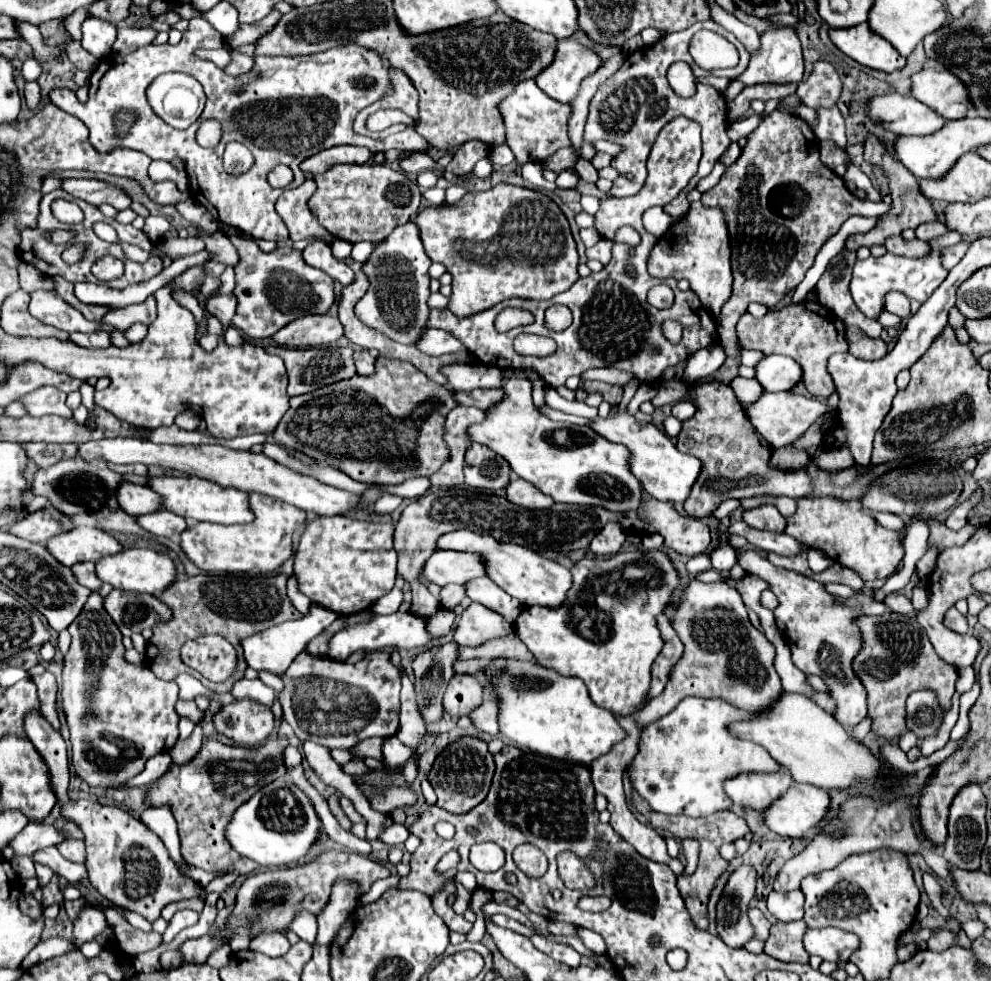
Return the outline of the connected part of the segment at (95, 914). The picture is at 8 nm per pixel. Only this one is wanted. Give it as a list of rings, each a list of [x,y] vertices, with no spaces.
[[[86,909],[86,913],[78,917],[78,923],[74,923],[72,943],[76,947],[82,947],[88,941],[96,941],[96,937],[106,929],[106,925],[106,917],[100,909]]]

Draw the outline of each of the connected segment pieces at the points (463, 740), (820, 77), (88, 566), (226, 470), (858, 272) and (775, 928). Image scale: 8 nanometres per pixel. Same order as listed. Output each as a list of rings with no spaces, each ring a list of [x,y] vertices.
[[[460,737],[452,745],[448,745],[434,761],[428,781],[438,795],[438,807],[450,813],[466,813],[488,795],[490,783],[494,775],[494,755],[488,751],[486,741],[478,737]]]
[[[826,61],[814,63],[814,69],[806,81],[798,84],[796,94],[802,103],[818,109],[831,108],[838,103],[842,93],[842,81],[834,65]]]
[[[78,563],[72,567],[74,575],[78,577],[78,583],[88,587],[88,589],[100,589],[102,581],[98,579],[96,571],[94,571],[94,563]]]
[[[114,437],[114,439],[98,439],[80,445],[80,457],[86,461],[104,459],[108,463],[142,463],[142,465],[160,465],[166,469],[178,469],[188,475],[198,475],[202,479],[214,481],[222,487],[234,487],[246,493],[262,493],[290,505],[304,509],[308,515],[348,515],[362,503],[360,493],[350,493],[338,487],[330,487],[320,483],[314,477],[302,475],[290,467],[276,463],[264,453],[238,451],[222,445],[156,445],[144,439],[132,437]]]
[[[948,231],[946,237],[936,237],[934,241],[930,241],[932,253],[924,259],[908,259],[908,257],[898,257],[892,253],[886,253],[884,257],[868,257],[864,261],[856,261],[856,269],[852,275],[852,283],[850,283],[850,291],[854,297],[856,307],[870,319],[874,319],[882,309],[884,309],[884,297],[890,291],[900,291],[910,299],[916,299],[918,303],[924,303],[934,289],[938,289],[938,285],[946,279],[946,273],[940,265],[940,249],[942,245],[954,245],[960,243],[962,235],[956,231]]]
[[[804,921],[792,923],[774,923],[770,929],[770,937],[766,941],[764,953],[776,957],[780,961],[794,961],[794,963],[808,963],[810,955],[802,945],[802,937],[806,933]]]

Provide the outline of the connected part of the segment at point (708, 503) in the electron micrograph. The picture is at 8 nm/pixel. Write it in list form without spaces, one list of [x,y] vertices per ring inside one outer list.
[[[706,381],[696,387],[694,403],[698,407],[696,415],[682,423],[682,431],[676,439],[676,447],[682,453],[698,457],[704,465],[698,485],[694,485],[692,495],[684,503],[684,509],[694,519],[710,517],[712,511],[728,497],[756,497],[756,495],[786,495],[786,497],[806,497],[812,493],[812,481],[808,473],[794,471],[784,473],[772,469],[768,459],[772,455],[770,443],[756,433],[740,403],[734,397],[734,391],[718,381]]]

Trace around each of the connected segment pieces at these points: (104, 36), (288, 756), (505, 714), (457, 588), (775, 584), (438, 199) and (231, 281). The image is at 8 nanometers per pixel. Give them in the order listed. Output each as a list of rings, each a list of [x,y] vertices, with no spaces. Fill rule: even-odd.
[[[88,17],[82,25],[82,47],[92,53],[94,57],[104,57],[112,51],[112,43],[116,39],[114,25],[108,25],[108,21]]]
[[[288,745],[286,751],[284,751],[284,765],[286,765],[286,767],[294,767],[294,765],[298,765],[298,763],[302,763],[302,751],[300,751],[298,747]]]
[[[494,659],[486,673],[498,689],[500,733],[520,749],[568,763],[590,765],[626,737],[616,717],[594,705],[586,693],[586,685],[576,677],[562,677],[554,669],[516,659]]]
[[[450,583],[450,585],[442,587],[442,591],[440,591],[440,605],[444,609],[454,609],[464,597],[466,597],[466,585]]]
[[[746,549],[740,555],[740,565],[744,571],[764,579],[770,591],[778,597],[774,619],[792,651],[794,665],[806,675],[818,675],[828,683],[830,695],[838,703],[836,719],[842,725],[858,725],[866,717],[866,691],[862,689],[862,683],[852,671],[852,657],[856,657],[862,643],[858,627],[852,623],[858,615],[854,615],[852,609],[842,609],[842,605],[834,605],[834,597],[826,593],[824,585],[820,585],[818,581],[812,581],[810,577],[788,569],[774,567],[754,549]]]
[[[432,187],[432,189],[424,191],[422,197],[424,197],[430,205],[442,205],[442,203],[444,203],[444,189],[440,189],[440,187]]]
[[[226,267],[220,277],[220,280],[222,281],[222,285],[218,288],[218,291],[216,291],[216,296],[232,293],[235,287],[234,268]]]

